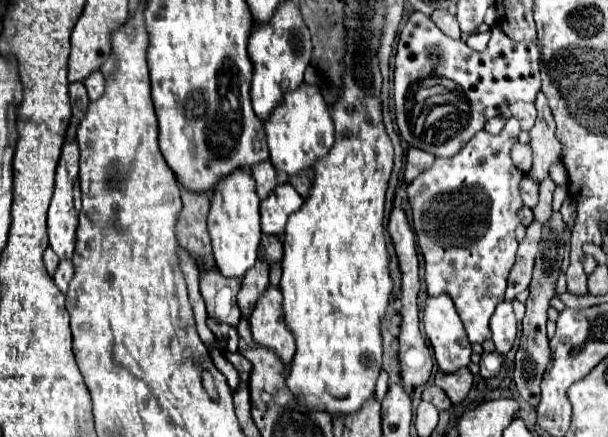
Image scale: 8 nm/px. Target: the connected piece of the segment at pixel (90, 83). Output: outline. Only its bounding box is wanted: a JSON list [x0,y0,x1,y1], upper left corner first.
[84,71,104,101]

